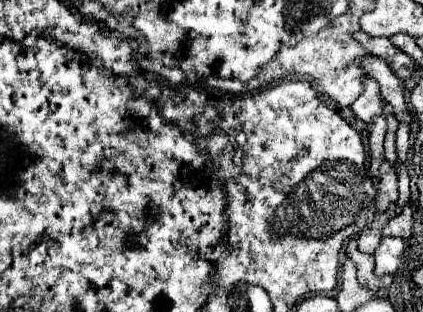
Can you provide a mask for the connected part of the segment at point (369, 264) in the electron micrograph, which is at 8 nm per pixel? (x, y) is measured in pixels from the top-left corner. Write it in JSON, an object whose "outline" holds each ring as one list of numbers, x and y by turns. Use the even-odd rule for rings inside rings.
{"outline":[[351,238,349,244,347,244,347,256,353,260,353,264,357,266,357,278,359,282,365,286,365,288,387,288,391,282,393,282,393,276,387,274,383,278,375,276,375,260,371,254,363,254,359,252,357,248,357,238]]}

